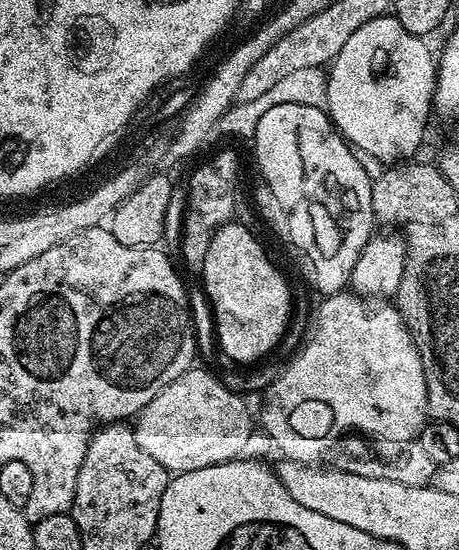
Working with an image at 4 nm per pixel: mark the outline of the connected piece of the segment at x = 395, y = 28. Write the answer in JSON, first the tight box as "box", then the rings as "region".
{"box":[325,16,436,164],"region":[[[383,16],[356,28],[328,66],[325,109],[330,119],[355,151],[371,154],[383,164],[413,159],[417,148],[427,137],[426,121],[432,118],[434,104],[436,60],[422,42],[425,41],[419,35],[409,34],[397,18]]]}

